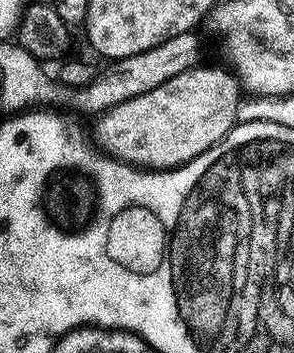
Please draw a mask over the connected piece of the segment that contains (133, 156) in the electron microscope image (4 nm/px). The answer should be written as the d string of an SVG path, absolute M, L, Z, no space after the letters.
M202 68L184 71L153 91L106 110L95 120L93 144L118 161L147 171L175 169L208 151L239 120L240 86L229 68Z

